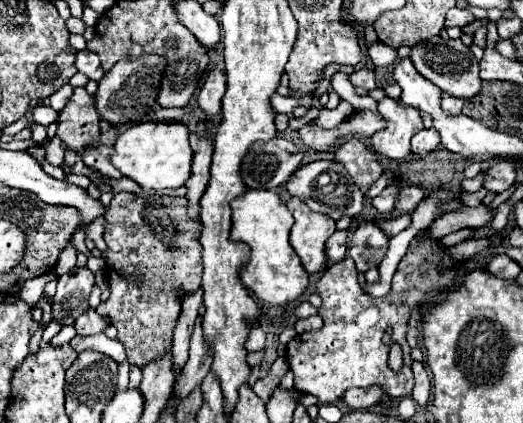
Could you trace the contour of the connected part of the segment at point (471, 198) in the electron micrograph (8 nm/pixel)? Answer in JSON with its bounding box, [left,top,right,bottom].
[457,188,487,206]

